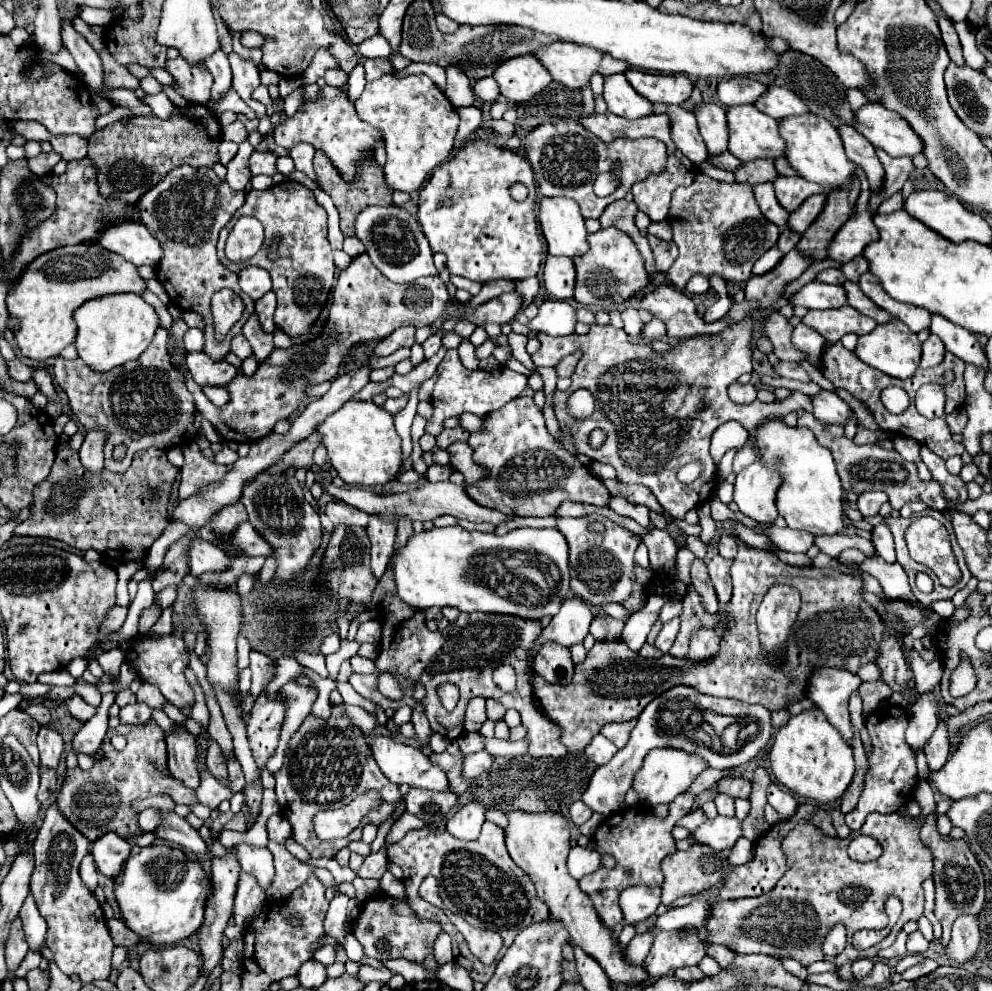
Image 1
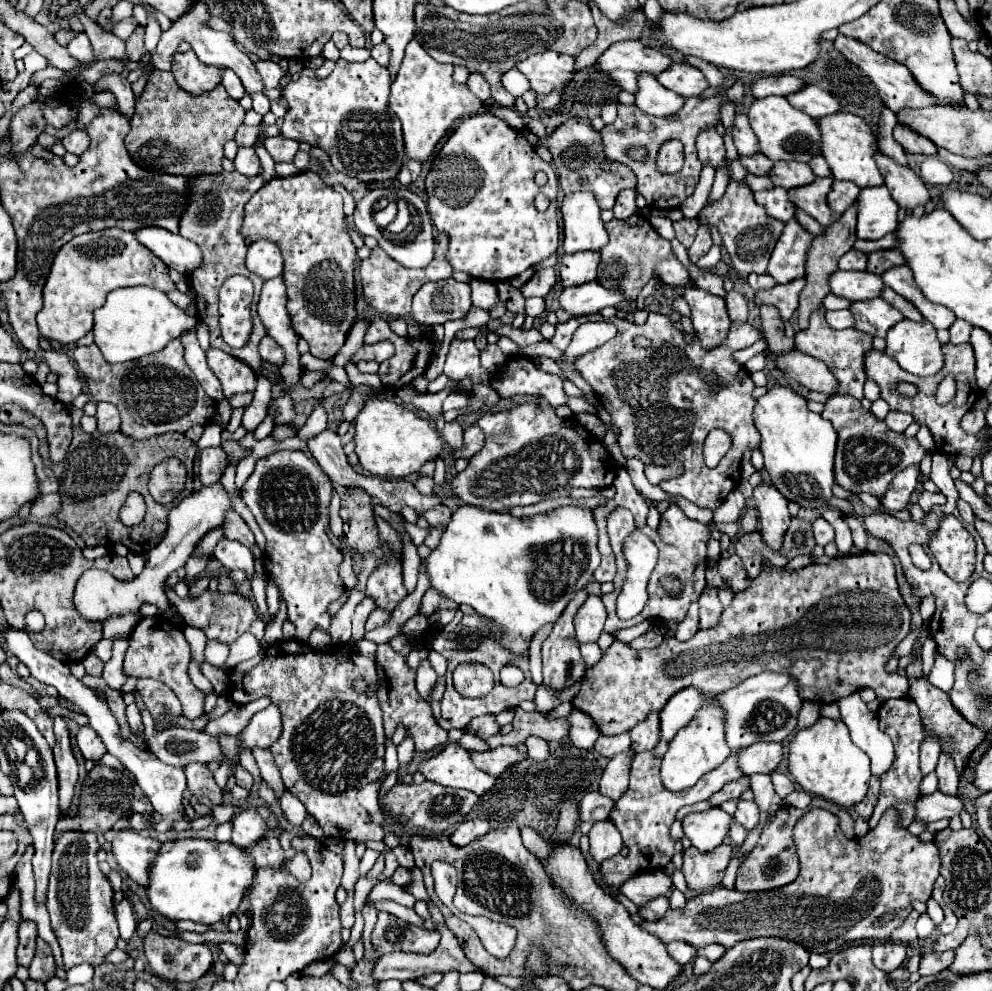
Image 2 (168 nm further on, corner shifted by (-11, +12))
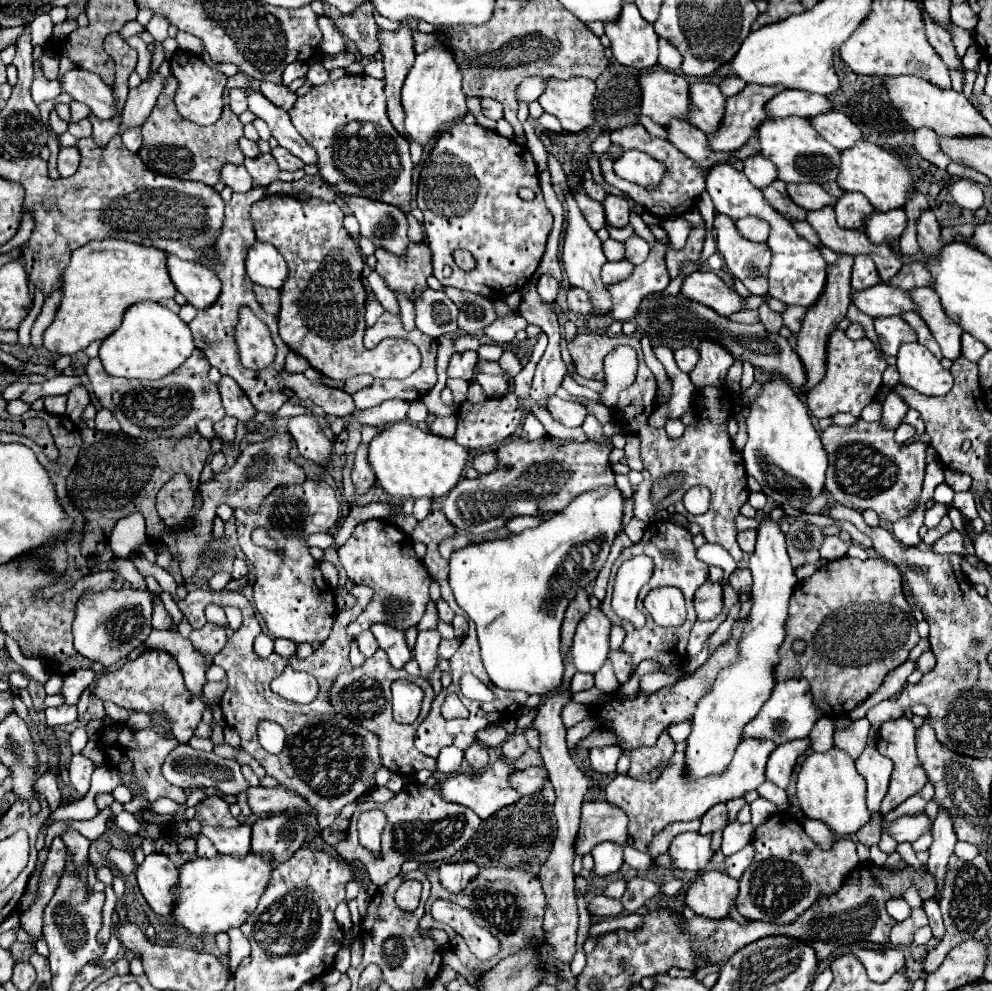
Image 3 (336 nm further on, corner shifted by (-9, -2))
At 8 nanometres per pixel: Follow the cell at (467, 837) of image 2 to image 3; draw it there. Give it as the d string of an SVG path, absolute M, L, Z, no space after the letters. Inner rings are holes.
M458 862L458 864L440 864L438 878L440 884L450 892L450 894L460 894L470 880L478 876L478 866L474 862Z

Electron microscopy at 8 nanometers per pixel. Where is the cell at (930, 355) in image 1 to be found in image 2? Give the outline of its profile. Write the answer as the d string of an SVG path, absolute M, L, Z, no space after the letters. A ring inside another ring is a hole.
M956 320L956 322L948 328L948 332L950 332L950 344L968 342L970 330L972 330L972 324L968 324L968 322L964 322L964 320Z

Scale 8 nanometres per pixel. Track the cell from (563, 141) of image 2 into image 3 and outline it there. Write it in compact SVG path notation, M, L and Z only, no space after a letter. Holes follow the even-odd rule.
M578 186L578 190L574 192L574 200L578 202L578 208L580 208L582 216L586 218L586 222L590 224L590 228L594 232L598 232L606 224L602 204L598 204L596 200L590 200L590 196L586 196L586 192L582 192L582 186Z

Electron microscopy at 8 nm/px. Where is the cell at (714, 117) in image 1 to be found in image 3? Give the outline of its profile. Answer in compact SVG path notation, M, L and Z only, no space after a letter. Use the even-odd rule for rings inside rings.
M754 156L754 160L746 160L744 164L744 174L756 188L766 188L774 180L778 180L778 170L776 166L766 160L764 156Z

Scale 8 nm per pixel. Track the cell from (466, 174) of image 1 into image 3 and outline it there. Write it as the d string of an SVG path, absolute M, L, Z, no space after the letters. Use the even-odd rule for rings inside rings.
M460 122L448 126L446 130L440 132L434 148L430 150L428 158L422 164L416 202L418 208L424 212L426 244L432 250L434 276L444 286L454 286L498 300L504 294L524 286L536 272L546 248L548 234L552 230L552 214L544 204L544 196L538 186L538 170L532 160L532 154L518 142L508 140L498 132L486 130L478 124L468 126ZM522 186L534 190L536 198L532 202L522 200L518 196L518 188ZM458 248L472 252L472 256L478 262L476 270L464 272L454 264L452 252Z

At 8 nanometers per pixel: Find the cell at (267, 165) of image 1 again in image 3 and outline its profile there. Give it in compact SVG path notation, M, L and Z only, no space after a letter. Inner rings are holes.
M272 148L272 156L276 158L276 162L278 162L278 166L280 166L280 170L290 170L290 172L294 172L294 170L302 170L304 168L304 164L302 164L302 160L298 160L294 154L290 154L286 148Z

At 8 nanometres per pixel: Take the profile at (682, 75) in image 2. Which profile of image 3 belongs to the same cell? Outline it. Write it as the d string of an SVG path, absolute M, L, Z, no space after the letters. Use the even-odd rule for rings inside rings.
M696 82L690 86L690 122L704 134L716 134L726 110L726 96L718 84Z

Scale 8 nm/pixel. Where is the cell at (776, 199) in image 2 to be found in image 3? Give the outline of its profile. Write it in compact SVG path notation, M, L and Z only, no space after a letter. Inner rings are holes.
M746 216L746 218L738 220L736 228L738 228L740 236L744 236L750 242L766 242L766 236L770 232L770 228L766 228L764 220L758 220L756 216Z

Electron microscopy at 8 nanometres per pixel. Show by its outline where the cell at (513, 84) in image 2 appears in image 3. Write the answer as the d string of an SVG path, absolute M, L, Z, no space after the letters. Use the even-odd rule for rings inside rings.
M526 78L520 88L518 88L518 100L524 100L524 102L532 102L532 100L538 100L538 96L546 90L546 80L544 78Z

